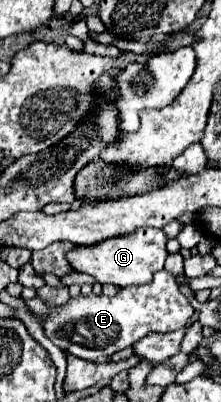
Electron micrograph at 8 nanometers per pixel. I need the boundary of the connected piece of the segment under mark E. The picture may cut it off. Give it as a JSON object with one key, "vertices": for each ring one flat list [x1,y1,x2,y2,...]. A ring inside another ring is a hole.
{"vertices":[[156,271,150,283,130,285,120,289,114,297,106,295,78,295,70,297,68,303,58,307,48,307,40,297,22,299,26,307,36,315,44,317,42,329,44,335,60,347,64,353,74,357,96,361,98,357,110,357,120,349,130,347,140,337,158,331,168,333,176,329,184,329,194,315,190,301,178,291,178,283,170,273]]}

